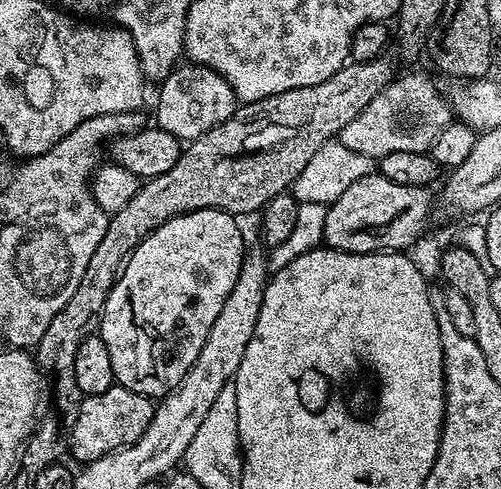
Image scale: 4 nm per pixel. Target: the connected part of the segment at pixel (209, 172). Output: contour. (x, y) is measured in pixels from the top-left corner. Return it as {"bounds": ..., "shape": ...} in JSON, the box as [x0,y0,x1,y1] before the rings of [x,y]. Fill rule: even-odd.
{"bounds":[20,55,396,471],"shape":[[[383,55],[372,59],[371,61],[350,61],[343,65],[340,71],[336,71],[336,75],[332,75],[328,79],[324,79],[324,83],[316,83],[312,87],[296,87],[289,89],[283,93],[276,95],[268,95],[259,101],[247,101],[239,104],[234,110],[234,114],[228,119],[224,119],[224,123],[220,123],[216,127],[212,127],[204,135],[200,135],[195,141],[189,142],[183,148],[180,159],[176,159],[176,167],[172,167],[172,171],[164,171],[164,175],[156,175],[149,179],[143,180],[142,186],[136,191],[136,195],[132,195],[132,199],[128,199],[128,203],[124,203],[124,207],[120,207],[120,211],[116,211],[110,217],[108,227],[104,231],[104,239],[100,239],[100,244],[96,246],[96,252],[92,254],[92,260],[88,262],[88,268],[84,271],[84,275],[80,279],[80,284],[76,286],[76,291],[72,295],[72,299],[68,299],[68,303],[64,303],[64,307],[60,307],[60,311],[56,311],[56,315],[52,319],[52,323],[48,323],[48,331],[44,331],[44,335],[40,335],[38,344],[33,350],[32,356],[37,364],[39,374],[50,384],[50,409],[43,408],[36,422],[36,428],[31,431],[30,436],[26,438],[26,444],[20,453],[20,465],[29,471],[37,471],[61,462],[67,456],[70,448],[70,432],[76,423],[76,415],[80,411],[80,403],[84,394],[80,391],[80,387],[76,387],[76,351],[80,351],[80,343],[84,343],[84,339],[95,336],[96,330],[99,328],[102,320],[102,312],[104,311],[104,303],[108,299],[108,295],[112,291],[112,287],[118,281],[118,274],[122,271],[122,266],[130,258],[130,253],[135,247],[143,241],[149,233],[156,231],[156,227],[160,227],[164,223],[168,223],[168,219],[179,217],[185,213],[192,211],[200,211],[201,209],[223,209],[226,213],[241,215],[241,213],[257,214],[260,210],[269,203],[276,195],[287,192],[293,186],[294,180],[300,175],[308,161],[320,147],[324,147],[330,141],[335,140],[341,134],[344,127],[348,127],[348,123],[352,123],[352,119],[356,119],[356,115],[360,115],[360,111],[364,111],[364,107],[368,107],[368,103],[372,103],[372,99],[376,99],[378,93],[386,93],[391,81],[395,80],[396,72],[394,73],[394,65],[389,61],[389,56]]]}

